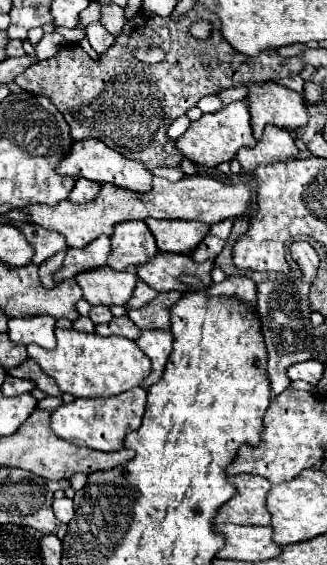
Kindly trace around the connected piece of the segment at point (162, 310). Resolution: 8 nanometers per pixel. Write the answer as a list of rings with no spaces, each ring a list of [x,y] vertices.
[[[169,291],[159,293],[151,303],[129,309],[127,317],[139,327],[139,329],[163,329],[171,331],[171,307],[183,297],[181,291]]]

